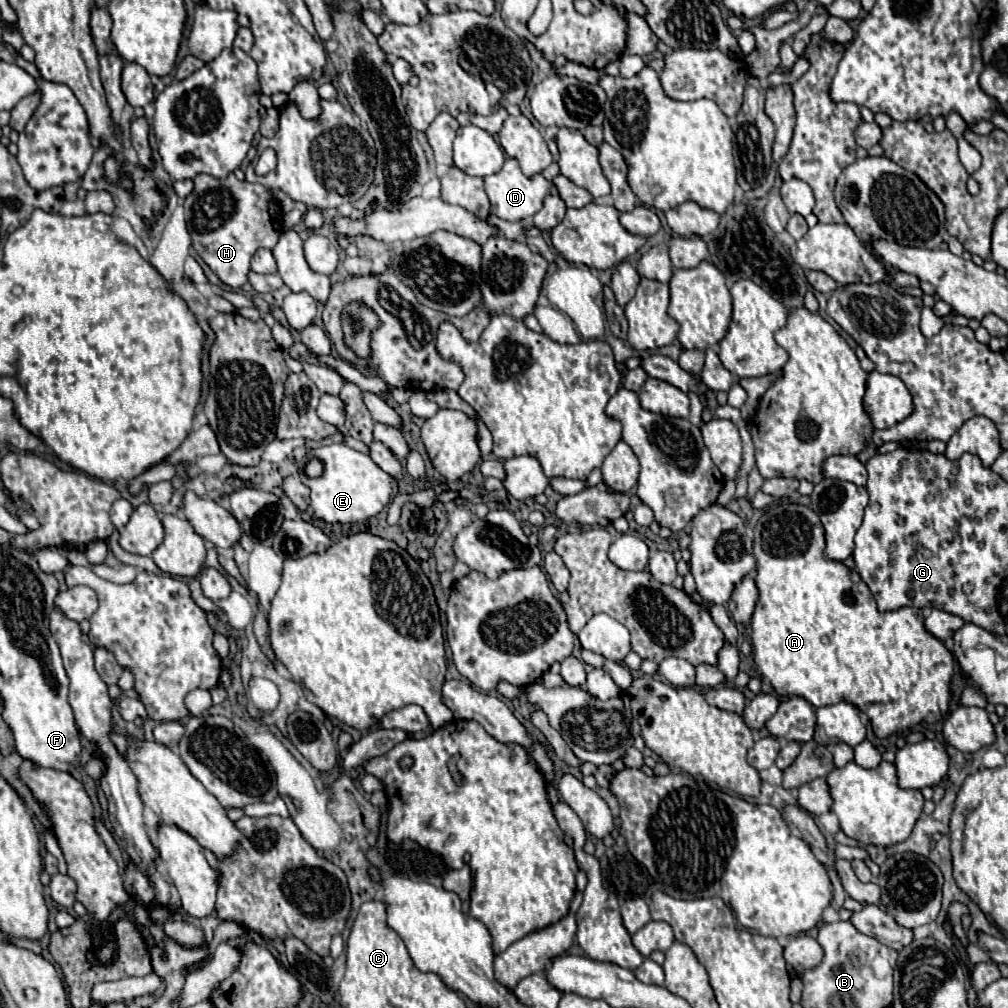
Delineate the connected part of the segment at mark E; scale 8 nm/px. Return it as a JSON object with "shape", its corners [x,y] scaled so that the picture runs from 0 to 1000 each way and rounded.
{"shape":[[[344,440],[316,442],[307,448],[307,454],[316,454],[320,470],[307,474],[299,470],[299,478],[309,486],[309,504],[314,514],[326,520],[352,520],[374,512],[388,494],[388,472],[380,468],[364,450],[346,444]]]}

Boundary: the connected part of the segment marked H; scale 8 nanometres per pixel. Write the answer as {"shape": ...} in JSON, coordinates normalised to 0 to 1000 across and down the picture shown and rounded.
{"shape":[[[195,173],[191,181],[191,190],[182,200],[191,246],[221,282],[235,288],[245,280],[245,272],[249,268],[247,258],[255,246],[271,246],[279,234],[279,222],[269,212],[269,198],[273,198],[273,194],[259,183],[235,179],[233,173],[223,177]]]}

